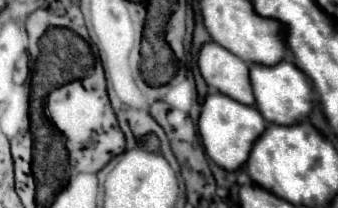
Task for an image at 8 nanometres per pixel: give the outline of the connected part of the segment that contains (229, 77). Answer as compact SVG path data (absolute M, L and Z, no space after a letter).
M209 42L201 48L199 70L211 88L245 106L253 106L253 92L249 92L249 66L235 54Z

